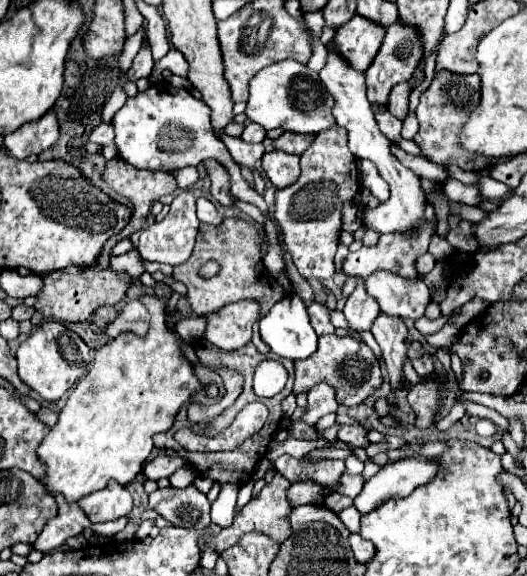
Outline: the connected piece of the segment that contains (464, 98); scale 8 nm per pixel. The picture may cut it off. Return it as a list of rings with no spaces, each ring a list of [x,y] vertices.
[[[438,70],[434,74],[430,86],[420,94],[420,104],[416,108],[416,118],[420,122],[420,130],[414,136],[414,140],[420,144],[422,154],[442,166],[456,164],[468,172],[484,170],[486,166],[492,168],[500,162],[506,162],[508,158],[484,158],[480,154],[472,154],[466,150],[458,140],[462,136],[462,128],[468,122],[472,110],[480,102],[480,76],[478,74],[452,74],[450,70]]]

